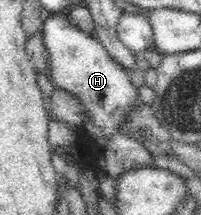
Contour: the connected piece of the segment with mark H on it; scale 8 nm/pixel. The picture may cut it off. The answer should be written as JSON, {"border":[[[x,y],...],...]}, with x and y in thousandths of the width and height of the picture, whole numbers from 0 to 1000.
{"border":[[[244,79],[209,116],[209,177],[224,205],[224,228],[239,247],[239,302],[244,302],[244,367],[274,395],[274,405],[303,405],[363,437],[393,447],[413,470],[413,484],[433,493],[428,581],[418,595],[393,600],[383,628],[388,684],[408,693],[408,730],[393,749],[403,767],[493,767],[512,786],[542,795],[542,814],[587,823],[607,805],[647,800],[667,786],[701,786],[706,777],[741,777],[751,767],[746,730],[751,712],[711,684],[701,665],[662,656],[627,633],[592,619],[592,600],[607,595],[617,553],[612,535],[627,535],[652,507],[652,493],[677,479],[697,479],[682,419],[662,409],[647,381],[652,340],[632,340],[627,321],[607,316],[587,288],[567,284],[567,270],[527,242],[512,205],[473,167],[453,177],[443,153],[403,144],[393,130],[363,126],[363,112],[333,107],[313,79]]]}

